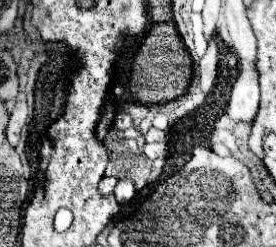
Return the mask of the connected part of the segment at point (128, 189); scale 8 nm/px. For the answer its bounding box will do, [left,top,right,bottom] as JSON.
[114,179,136,203]

